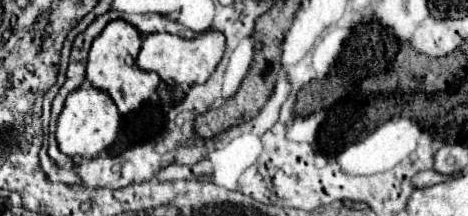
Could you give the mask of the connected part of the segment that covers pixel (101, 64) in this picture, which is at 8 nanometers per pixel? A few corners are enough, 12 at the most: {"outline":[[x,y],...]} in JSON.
{"outline":[[119,18],[93,40],[87,80],[121,114],[159,84],[137,68],[141,32]]}

